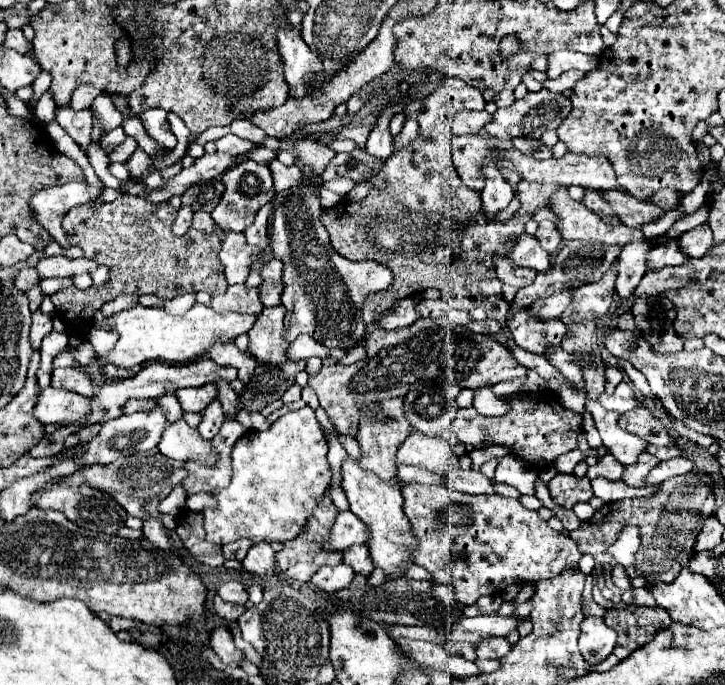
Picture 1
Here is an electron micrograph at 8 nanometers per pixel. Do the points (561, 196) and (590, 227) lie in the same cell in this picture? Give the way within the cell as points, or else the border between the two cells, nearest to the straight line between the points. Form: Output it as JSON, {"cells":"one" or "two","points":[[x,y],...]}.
{"cells":"one","points":[[570,214]]}

